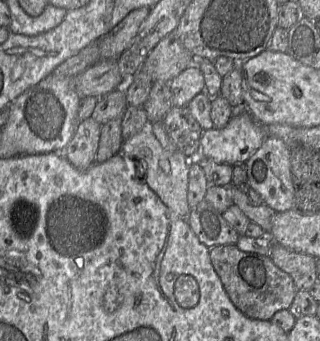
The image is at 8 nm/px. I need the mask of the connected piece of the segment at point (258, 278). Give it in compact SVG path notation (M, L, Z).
M236 244L214 246L209 255L231 302L246 317L270 320L276 312L291 306L298 290L292 277L278 268L269 255L241 251Z

